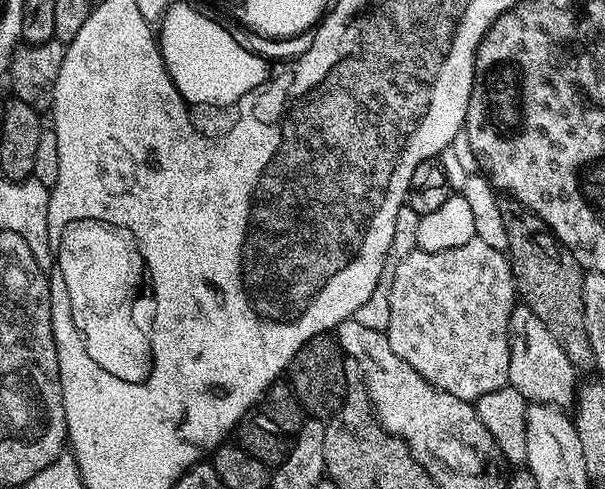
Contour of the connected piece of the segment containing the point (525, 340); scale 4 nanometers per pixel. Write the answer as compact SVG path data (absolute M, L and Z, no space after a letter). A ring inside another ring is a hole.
M514 307L509 316L509 336L509 384L525 396L526 402L572 406L579 388L579 371L571 359L567 359L555 335L543 327L543 319L539 319L539 315L530 309Z

